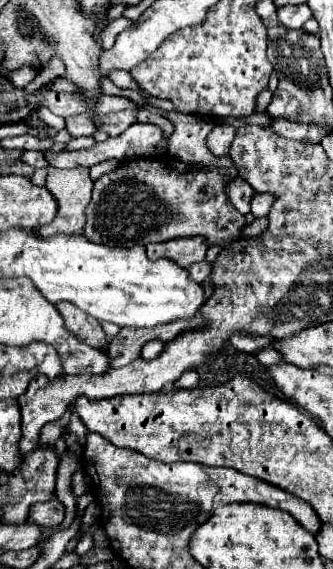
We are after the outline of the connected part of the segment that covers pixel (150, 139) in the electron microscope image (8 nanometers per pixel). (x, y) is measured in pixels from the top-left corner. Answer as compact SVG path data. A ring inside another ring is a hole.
M131 124L123 134L107 138L105 142L95 144L89 150L75 152L51 152L43 150L45 158L55 168L75 168L75 166L93 166L107 158L131 160L139 156L151 156L153 150L165 140L165 134L155 124Z

